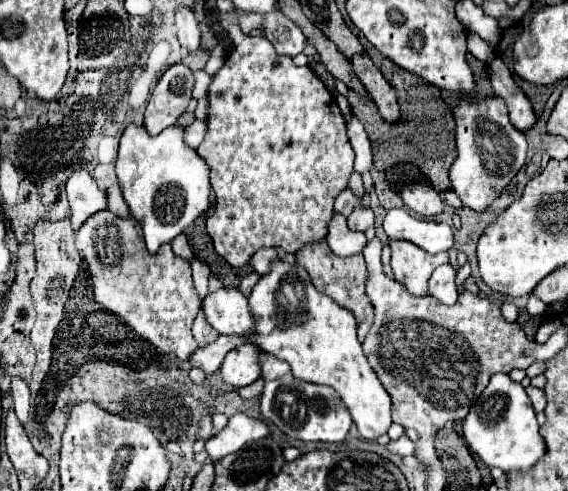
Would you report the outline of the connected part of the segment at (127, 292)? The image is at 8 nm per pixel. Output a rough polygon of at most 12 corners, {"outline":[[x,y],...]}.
{"outline":[[108,209],[76,231],[94,299],[188,359],[190,263]]}

